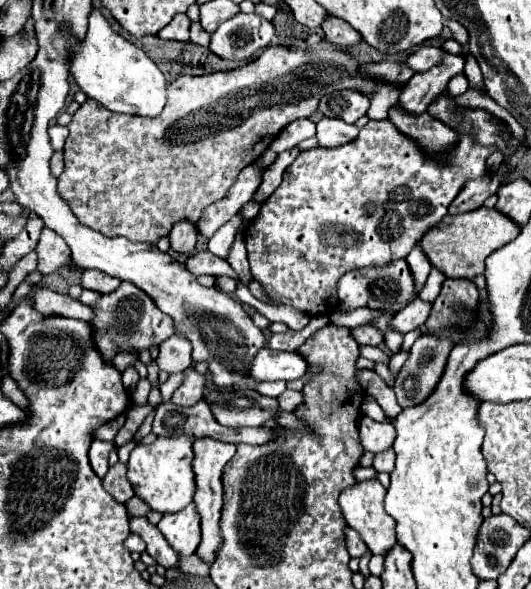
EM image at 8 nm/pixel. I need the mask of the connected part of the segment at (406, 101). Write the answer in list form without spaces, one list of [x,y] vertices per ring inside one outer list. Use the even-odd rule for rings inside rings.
[[[444,52],[444,60],[440,66],[434,66],[432,70],[424,72],[424,74],[414,74],[408,80],[406,88],[398,96],[400,110],[414,114],[414,116],[426,112],[430,102],[442,90],[446,90],[448,80],[456,74],[462,74],[462,72],[464,72],[464,54],[454,56],[454,54]]]

